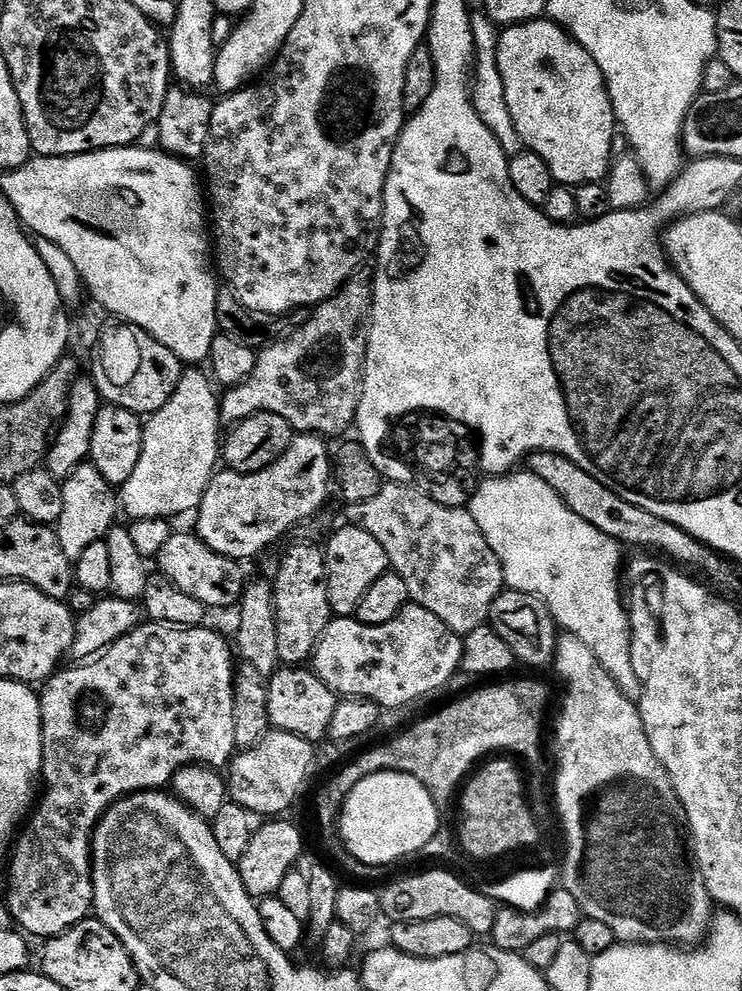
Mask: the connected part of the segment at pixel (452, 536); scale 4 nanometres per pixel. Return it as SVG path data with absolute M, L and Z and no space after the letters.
M381 483L378 494L374 494L374 498L370 498L361 504L351 505L347 509L347 519L351 523L360 525L362 530L366 530L366 534L371 534L382 545L382 550L386 550L386 558L388 559L391 571L396 572L398 578L402 578L402 582L406 582L406 590L408 591L408 598L411 603L430 610L430 614L442 618L442 622L446 622L446 626L450 626L450 630L454 630L462 638L466 637L470 634L470 630L478 630L487 625L490 606L494 606L494 598L498 598L498 594L505 591L506 585L504 583L504 567L502 566L502 562L498 558L498 554L494 554L494 550L490 550L490 542L486 542L486 534L482 534L482 530L478 530L478 522L473 518L471 511L467 507L451 508L450 506L442 506L442 502L434 502L434 498L430 498L428 493L419 487L413 486L411 488L410 485L404 483Z

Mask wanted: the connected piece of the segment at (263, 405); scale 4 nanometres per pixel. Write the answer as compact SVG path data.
M357 270L337 290L336 295L311 309L310 315L285 340L273 340L257 355L254 374L220 396L220 419L225 425L241 424L259 412L278 414L286 418L300 434L315 434L321 438L340 436L356 423L360 395L364 389L364 363L368 353L368 329L372 319L371 271Z

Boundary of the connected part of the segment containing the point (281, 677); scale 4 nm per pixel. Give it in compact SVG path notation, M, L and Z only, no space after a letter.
M281 666L273 676L267 677L270 722L278 732L294 734L303 740L323 742L328 739L330 722L338 703L336 693L318 678L308 666Z

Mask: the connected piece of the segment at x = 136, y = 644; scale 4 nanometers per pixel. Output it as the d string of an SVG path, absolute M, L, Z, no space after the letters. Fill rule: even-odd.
M144 622L130 634L126 634L118 642L114 642L99 656L72 666L76 668L66 669L67 667L65 667L63 670L57 671L43 685L44 692L42 691L40 696L42 758L44 759L42 795L39 797L34 811L27 817L22 831L17 835L10 849L10 859L6 864L8 867L6 907L17 929L23 930L29 937L51 938L70 930L78 922L89 919L90 913L93 911L92 832L100 823L100 819L104 817L104 812L108 807L122 799L123 796L130 796L134 792L154 792L167 789L175 778L176 772L188 765L203 765L215 770L224 770L232 763L234 752L230 747L230 725L234 722L234 698L236 697L234 685L237 678L237 673L232 672L232 656L234 658L233 645L229 641L227 644L218 633L211 632L208 626L169 628L167 624Z

